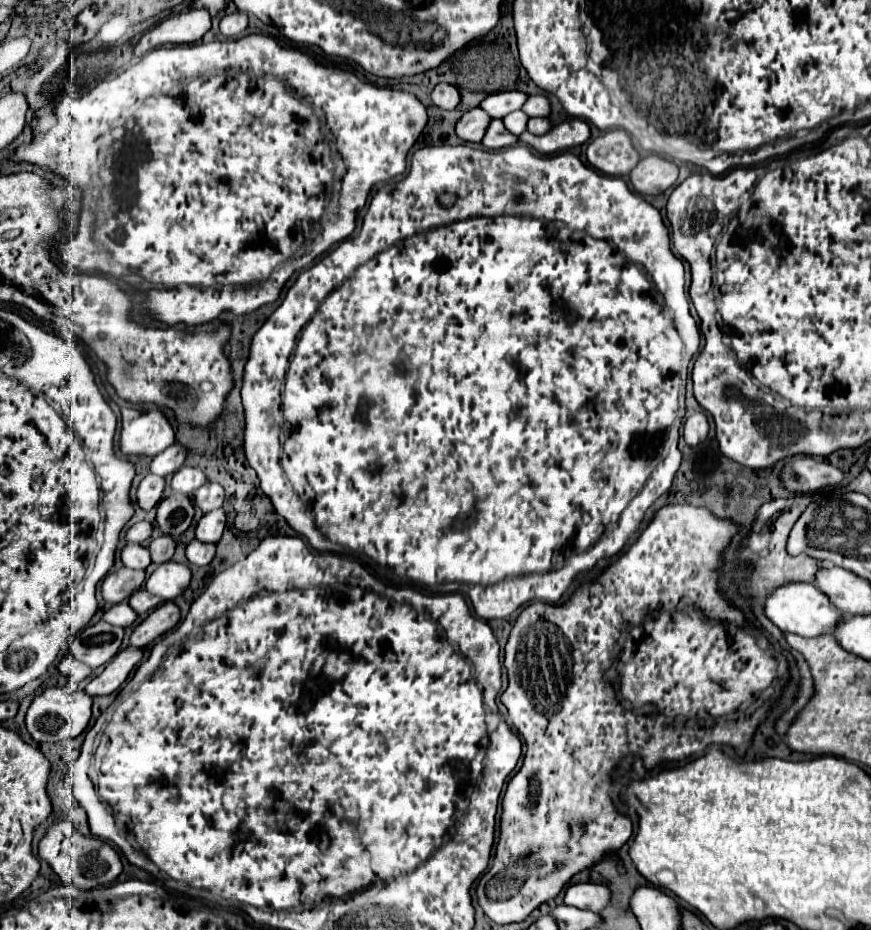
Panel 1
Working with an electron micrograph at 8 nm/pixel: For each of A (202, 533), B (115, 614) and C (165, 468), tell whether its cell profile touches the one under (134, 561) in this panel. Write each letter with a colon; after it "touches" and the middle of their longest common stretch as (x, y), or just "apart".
A: apart
B: apart
C: apart

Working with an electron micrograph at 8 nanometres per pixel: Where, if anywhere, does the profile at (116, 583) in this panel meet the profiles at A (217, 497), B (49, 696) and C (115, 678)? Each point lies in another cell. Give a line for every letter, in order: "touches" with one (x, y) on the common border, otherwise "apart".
A: apart
B: apart
C: apart

